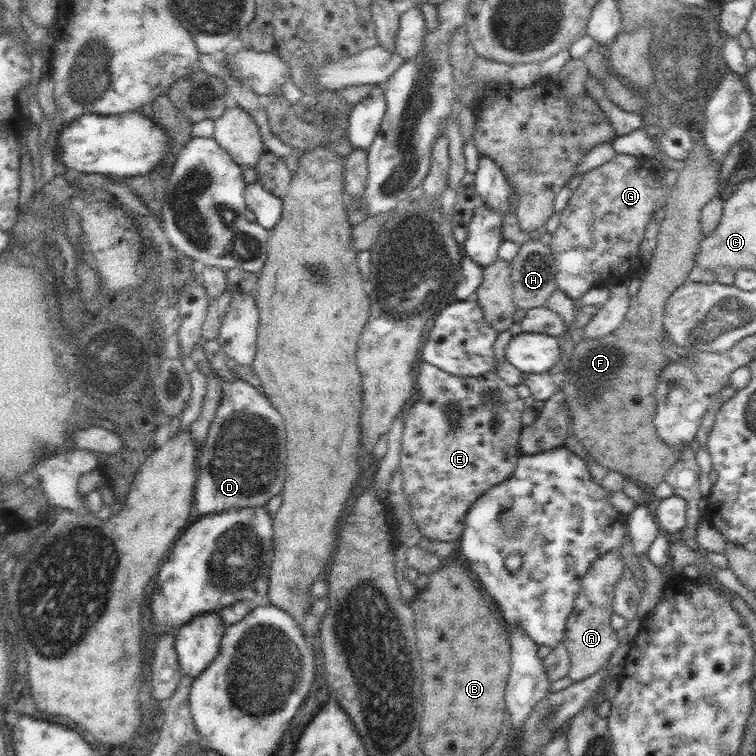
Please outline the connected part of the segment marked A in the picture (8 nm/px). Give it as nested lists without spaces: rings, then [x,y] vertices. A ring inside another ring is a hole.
[[[611,550],[600,558],[596,558],[582,579],[574,609],[566,622],[563,640],[571,661],[567,675],[573,682],[580,682],[605,668],[612,653],[618,649],[618,636],[611,626],[610,617],[613,612],[614,588],[618,585],[625,567],[620,550]]]

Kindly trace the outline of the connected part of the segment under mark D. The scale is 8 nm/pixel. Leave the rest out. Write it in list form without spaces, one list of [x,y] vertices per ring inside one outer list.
[[[235,376],[233,382],[224,381],[221,377],[222,401],[217,408],[214,420],[197,455],[198,478],[194,489],[193,500],[201,515],[222,512],[232,508],[266,506],[276,494],[282,492],[286,476],[286,430],[284,420],[270,400],[244,379]]]

